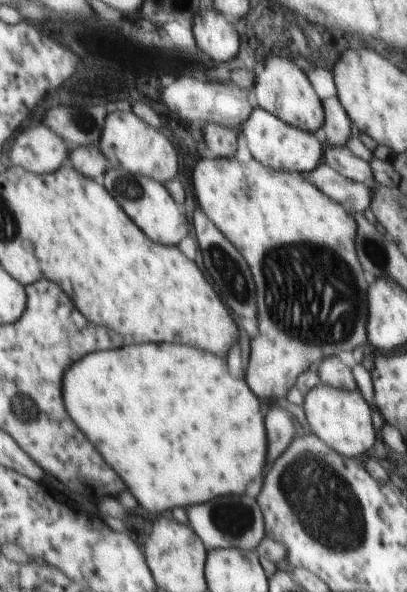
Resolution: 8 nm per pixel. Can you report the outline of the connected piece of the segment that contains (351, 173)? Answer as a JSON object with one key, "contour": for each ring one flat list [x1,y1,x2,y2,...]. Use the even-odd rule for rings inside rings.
{"contour":[[329,146,323,156,323,161,339,175,354,182,371,183,372,175,369,164,355,157,345,146]]}

